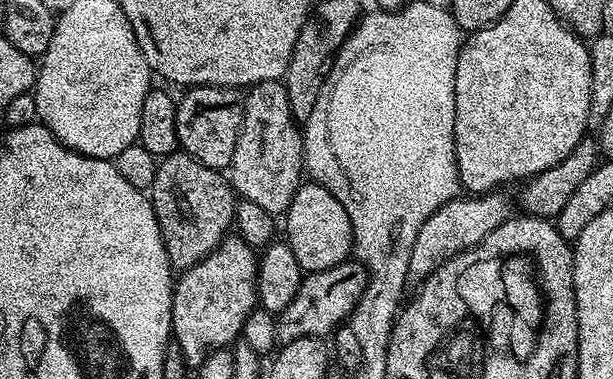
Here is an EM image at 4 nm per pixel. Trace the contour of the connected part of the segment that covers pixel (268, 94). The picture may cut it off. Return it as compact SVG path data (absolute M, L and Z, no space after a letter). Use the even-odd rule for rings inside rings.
M260 81L244 94L245 118L235 143L231 184L244 200L281 215L303 184L305 143L298 122L293 120L289 96L281 81Z

